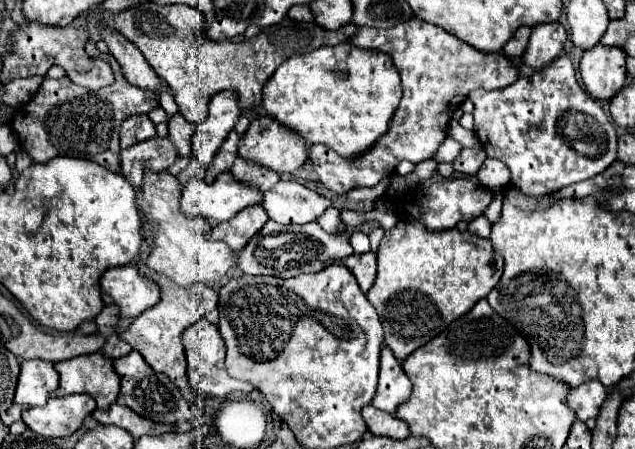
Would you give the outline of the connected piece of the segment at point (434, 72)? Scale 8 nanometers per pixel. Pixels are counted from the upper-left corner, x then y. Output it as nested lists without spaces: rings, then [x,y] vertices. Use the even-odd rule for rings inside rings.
[[[418,17],[390,29],[358,29],[350,37],[350,43],[360,49],[388,53],[400,73],[404,93],[388,133],[362,157],[344,159],[324,145],[312,145],[310,163],[318,181],[338,195],[350,191],[352,187],[376,187],[384,177],[392,175],[396,165],[404,159],[410,163],[432,159],[446,139],[450,115],[462,105],[470,91],[478,87],[494,91],[512,85],[518,79],[518,67],[508,57],[500,53],[480,53],[444,33],[444,29]]]

